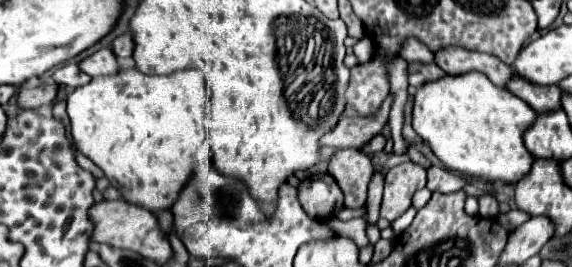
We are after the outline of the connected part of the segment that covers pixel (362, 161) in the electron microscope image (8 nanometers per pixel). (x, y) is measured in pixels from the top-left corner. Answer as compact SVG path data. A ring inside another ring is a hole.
M340 149L328 161L328 171L344 191L344 207L360 209L366 205L372 163L362 151Z

